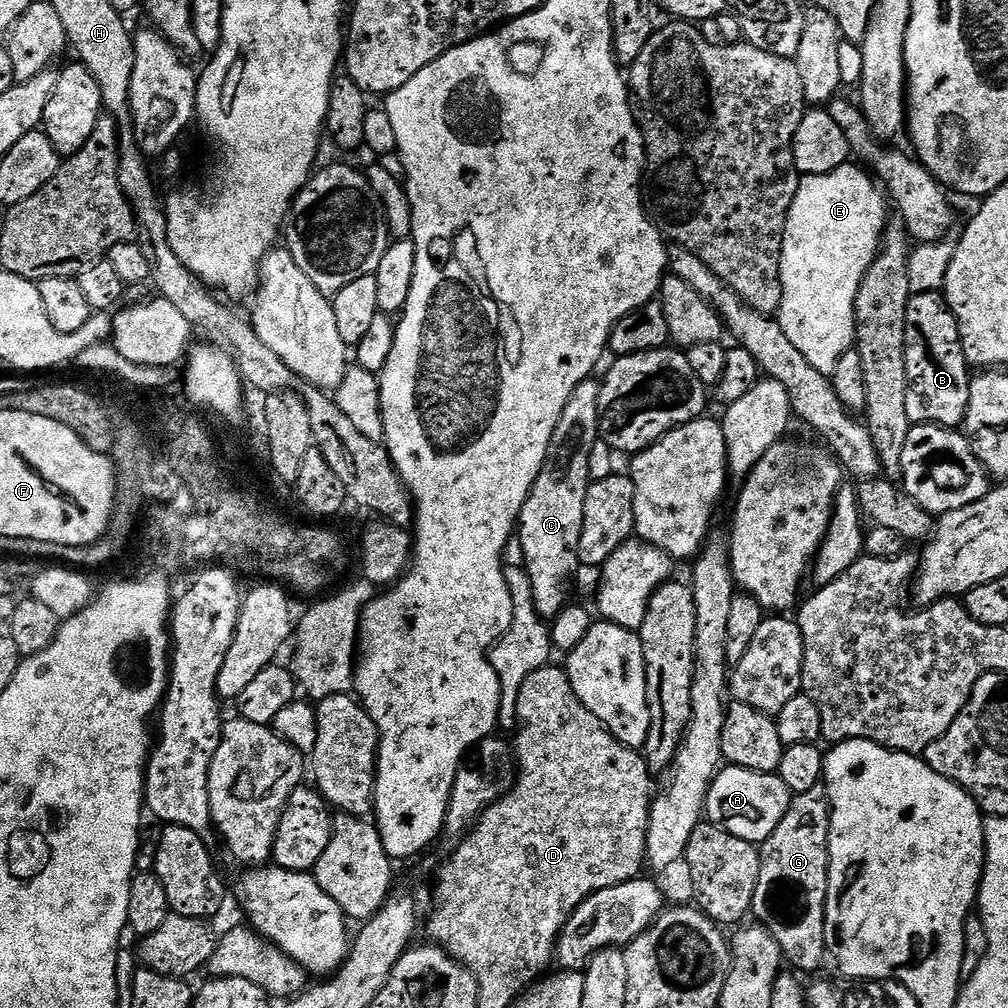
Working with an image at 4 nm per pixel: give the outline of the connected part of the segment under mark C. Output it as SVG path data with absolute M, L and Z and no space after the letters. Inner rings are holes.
M589 378L580 383L574 394L570 394L570 402L566 402L566 410L562 410L562 418L558 418L546 462L520 511L518 540L520 536L520 552L524 555L524 568L528 571L526 582L533 588L534 606L545 622L555 620L557 614L568 607L572 575L576 568L581 567L576 551L582 538L582 514L590 483L590 450L600 439L600 385L599 379Z

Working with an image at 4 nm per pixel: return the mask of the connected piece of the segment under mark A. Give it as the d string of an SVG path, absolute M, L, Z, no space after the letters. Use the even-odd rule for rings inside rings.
M731 766L721 767L708 791L706 816L711 823L720 825L738 838L759 845L772 836L782 822L793 793L777 773L750 771Z

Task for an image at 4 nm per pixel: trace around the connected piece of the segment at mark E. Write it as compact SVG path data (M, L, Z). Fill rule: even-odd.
M852 162L838 166L838 170L830 174L804 176L790 206L784 227L784 249L780 255L782 302L778 321L810 365L826 376L831 377L839 359L854 348L858 288L880 253L880 241L884 239L886 221L890 216L887 207L885 193L878 187L877 181L863 167Z

